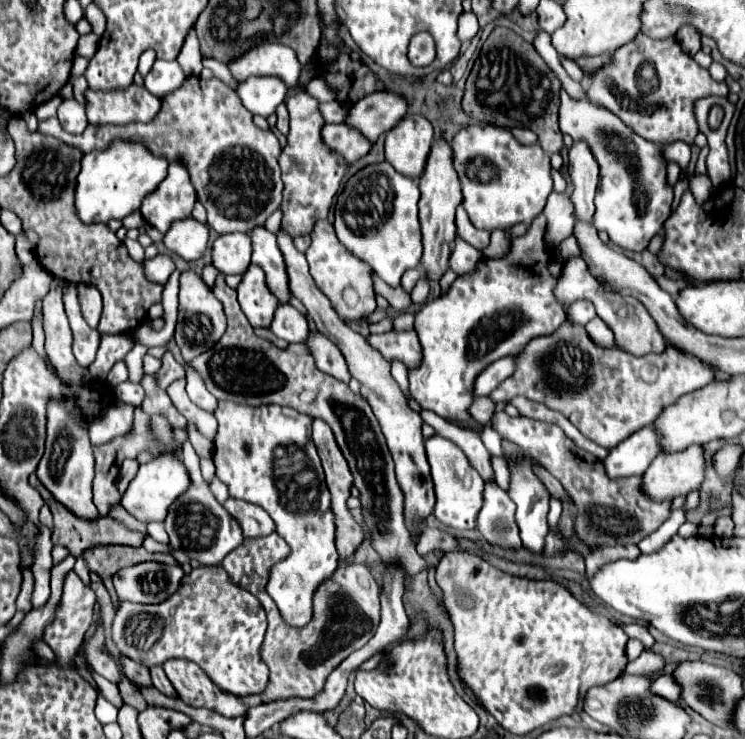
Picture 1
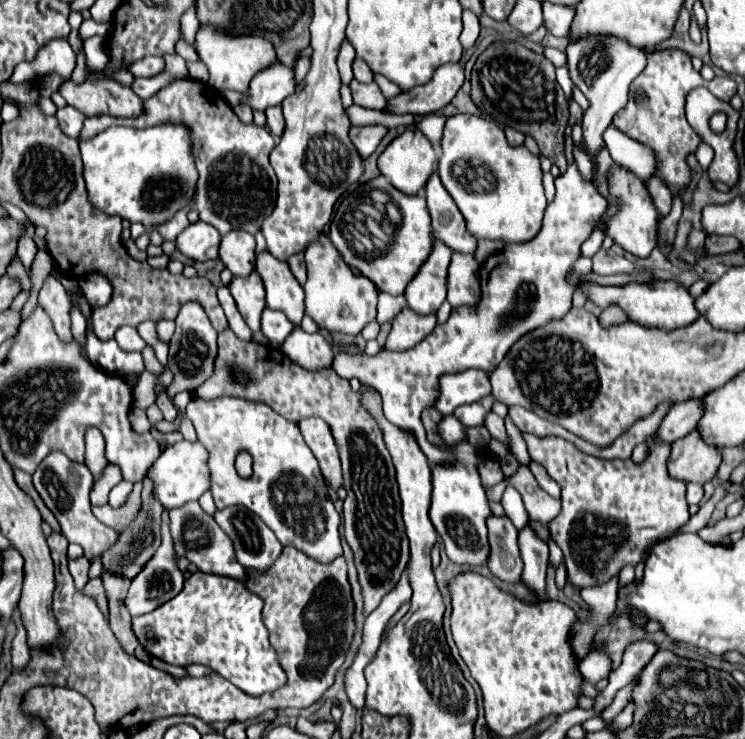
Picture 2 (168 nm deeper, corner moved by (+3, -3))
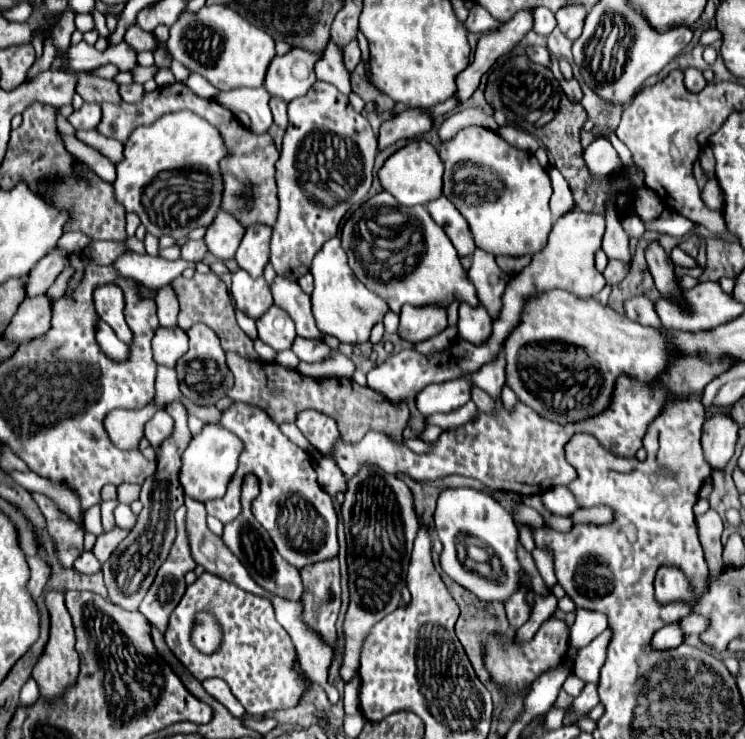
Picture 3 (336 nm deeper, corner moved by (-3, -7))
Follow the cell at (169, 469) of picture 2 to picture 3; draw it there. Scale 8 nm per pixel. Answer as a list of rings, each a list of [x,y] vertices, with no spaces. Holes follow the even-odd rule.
[[[208,424],[202,428],[200,434],[192,438],[188,448],[184,450],[182,456],[182,470],[180,470],[180,482],[184,486],[184,494],[192,496],[194,500],[208,502],[214,498],[222,498],[226,494],[226,486],[232,480],[236,468],[238,468],[238,458],[244,450],[244,444],[238,436],[228,432],[222,426]]]

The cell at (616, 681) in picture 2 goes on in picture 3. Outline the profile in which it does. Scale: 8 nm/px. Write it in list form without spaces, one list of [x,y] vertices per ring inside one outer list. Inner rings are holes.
[[[672,622],[668,626],[664,626],[662,630],[658,630],[652,638],[652,646],[660,648],[660,650],[668,650],[668,648],[678,648],[684,642],[684,632],[680,628],[680,622]]]

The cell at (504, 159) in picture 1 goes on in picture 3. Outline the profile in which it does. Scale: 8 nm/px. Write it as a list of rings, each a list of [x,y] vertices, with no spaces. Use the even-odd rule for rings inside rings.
[[[468,126],[442,142],[440,158],[444,162],[442,194],[466,218],[476,248],[494,256],[524,256],[544,248],[554,224],[548,206],[552,184],[532,152],[510,146],[494,130]]]

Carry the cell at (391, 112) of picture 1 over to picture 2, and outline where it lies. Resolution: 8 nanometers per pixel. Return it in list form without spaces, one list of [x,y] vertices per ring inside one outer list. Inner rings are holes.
[[[446,64],[438,68],[434,78],[428,84],[412,88],[410,92],[400,92],[394,98],[386,100],[386,114],[434,114],[444,108],[460,90],[464,82],[462,64]]]

